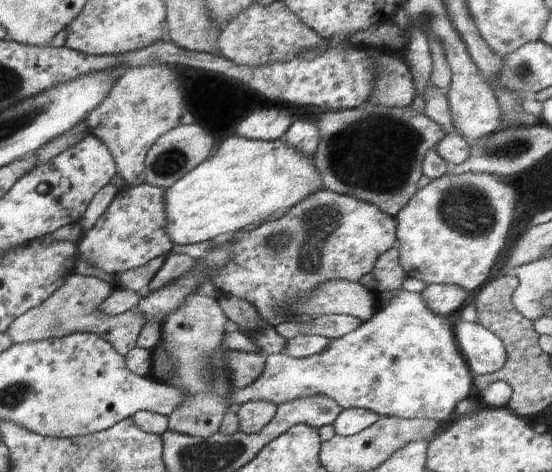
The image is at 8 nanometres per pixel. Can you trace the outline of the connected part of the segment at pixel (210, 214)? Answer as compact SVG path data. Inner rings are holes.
M229 136L220 143L219 149L209 160L180 178L164 192L164 205L167 215L166 231L174 244L192 245L217 235L245 231L260 224L281 218L297 203L301 203L322 186L322 176L311 155L306 155L292 147L287 141L258 141L242 136Z

